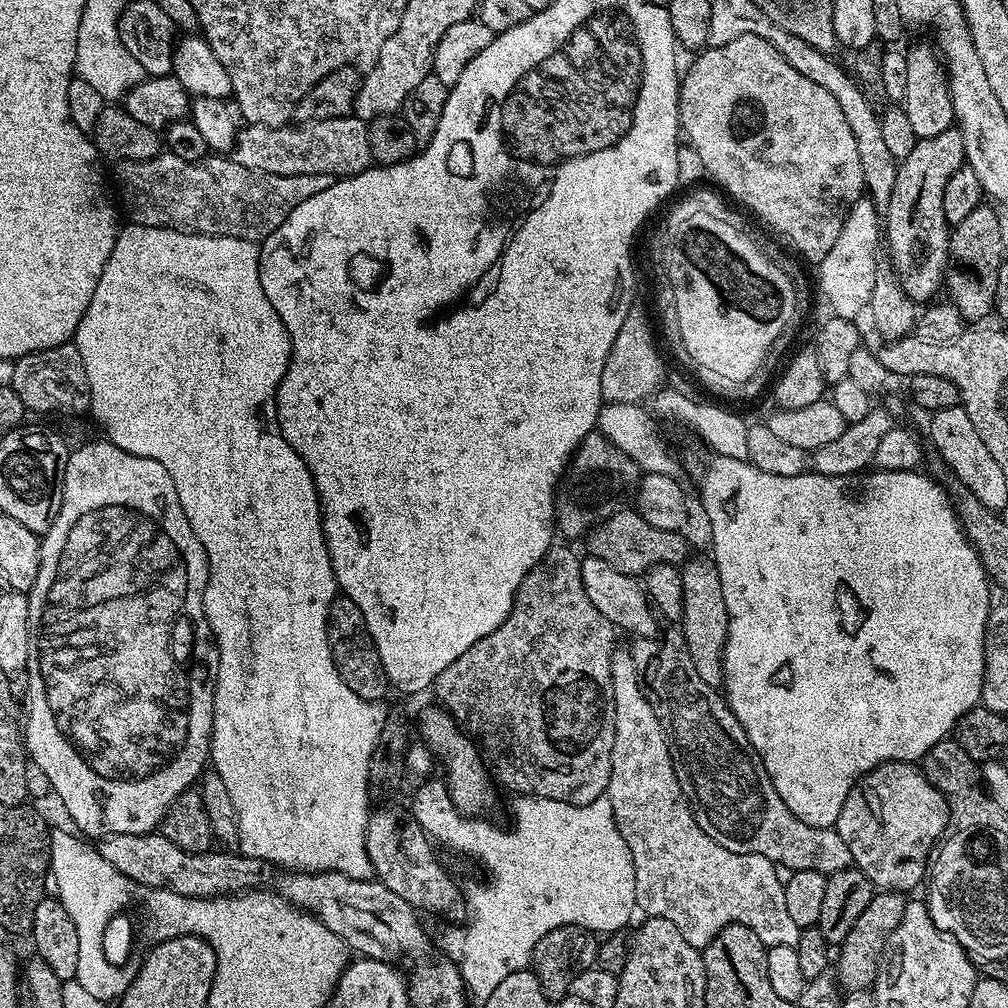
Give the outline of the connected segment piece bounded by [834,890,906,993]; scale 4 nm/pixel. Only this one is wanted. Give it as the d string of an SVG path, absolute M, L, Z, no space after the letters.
M877 891L866 910L862 911L858 920L854 922L845 940L838 946L840 957L837 960L835 957L834 960L834 975L845 993L863 992L875 985L892 932L898 926L898 922L902 922L905 903L906 896L903 892Z

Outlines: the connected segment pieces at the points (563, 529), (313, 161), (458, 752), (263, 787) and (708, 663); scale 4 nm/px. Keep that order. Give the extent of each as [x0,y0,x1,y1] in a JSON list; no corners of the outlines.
[[554,430,642,540],[230,114,373,178],[419,706,497,816],[74,223,386,880],[678,555,728,689]]

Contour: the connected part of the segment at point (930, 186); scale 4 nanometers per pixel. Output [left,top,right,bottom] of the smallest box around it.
[886,126,965,302]

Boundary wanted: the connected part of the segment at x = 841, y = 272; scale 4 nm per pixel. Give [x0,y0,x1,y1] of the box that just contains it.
[818,198,882,321]

